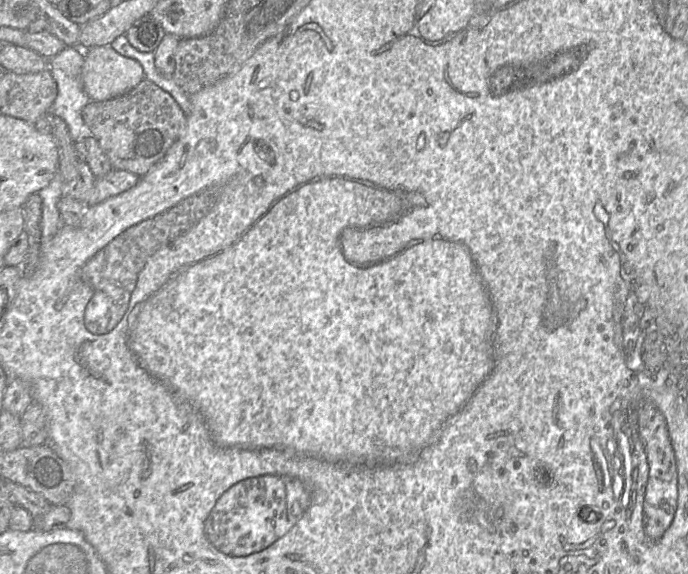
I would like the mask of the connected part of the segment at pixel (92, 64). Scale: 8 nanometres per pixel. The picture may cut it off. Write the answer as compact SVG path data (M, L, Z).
M110 44L91 47L85 52L82 82L91 101L105 101L126 94L143 79L141 64L122 56Z

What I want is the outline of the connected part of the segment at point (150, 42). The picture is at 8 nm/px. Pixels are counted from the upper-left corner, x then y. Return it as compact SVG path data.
M150 13L136 20L125 33L129 43L141 52L155 51L165 34L160 22Z

